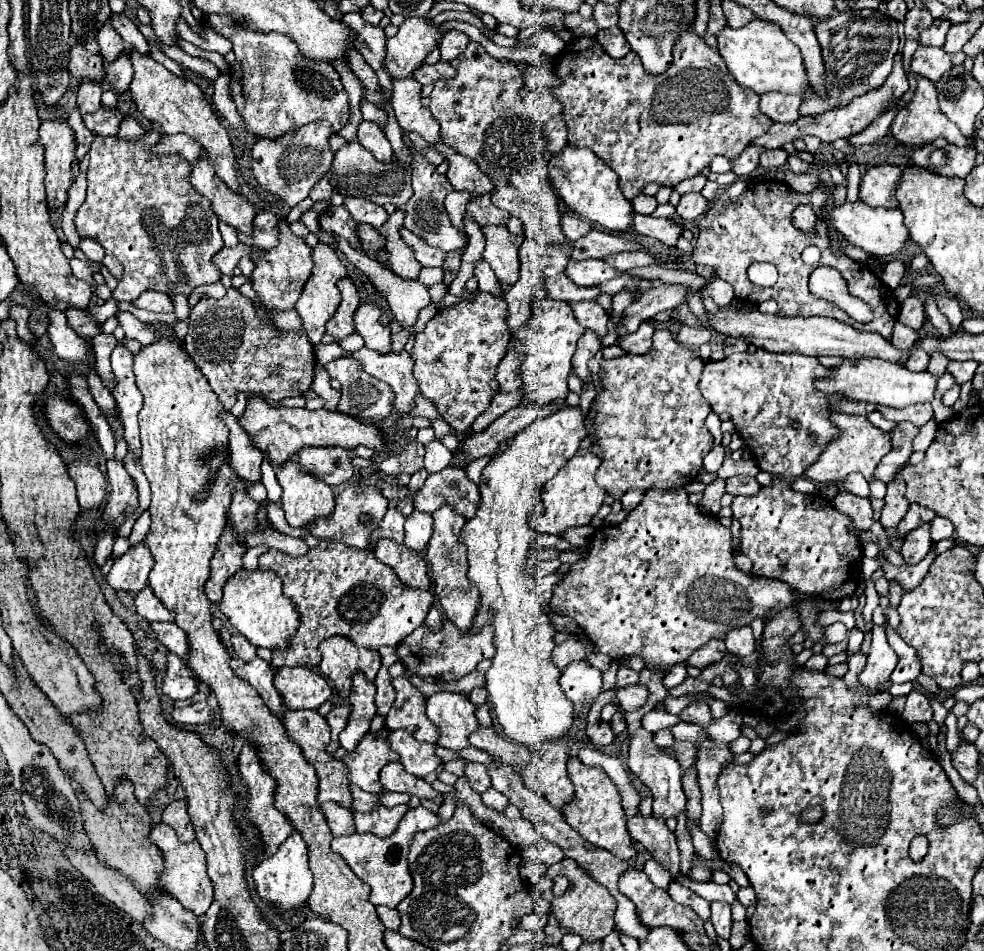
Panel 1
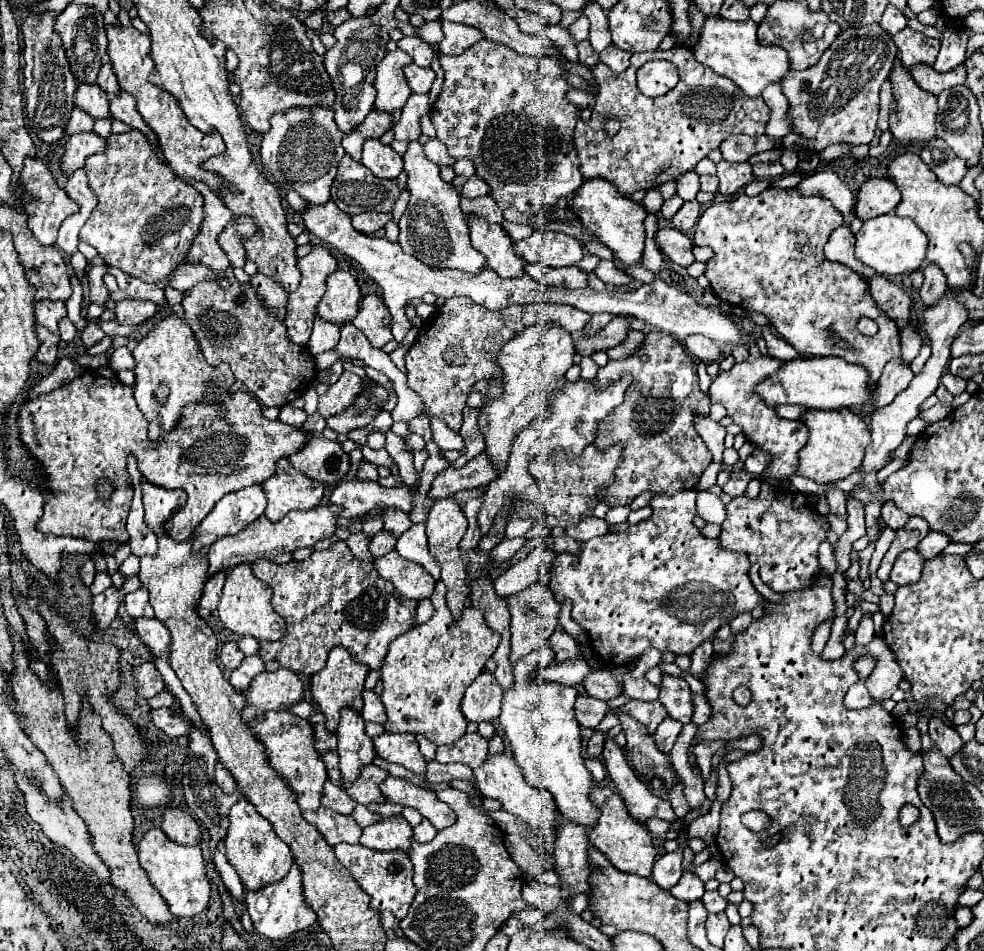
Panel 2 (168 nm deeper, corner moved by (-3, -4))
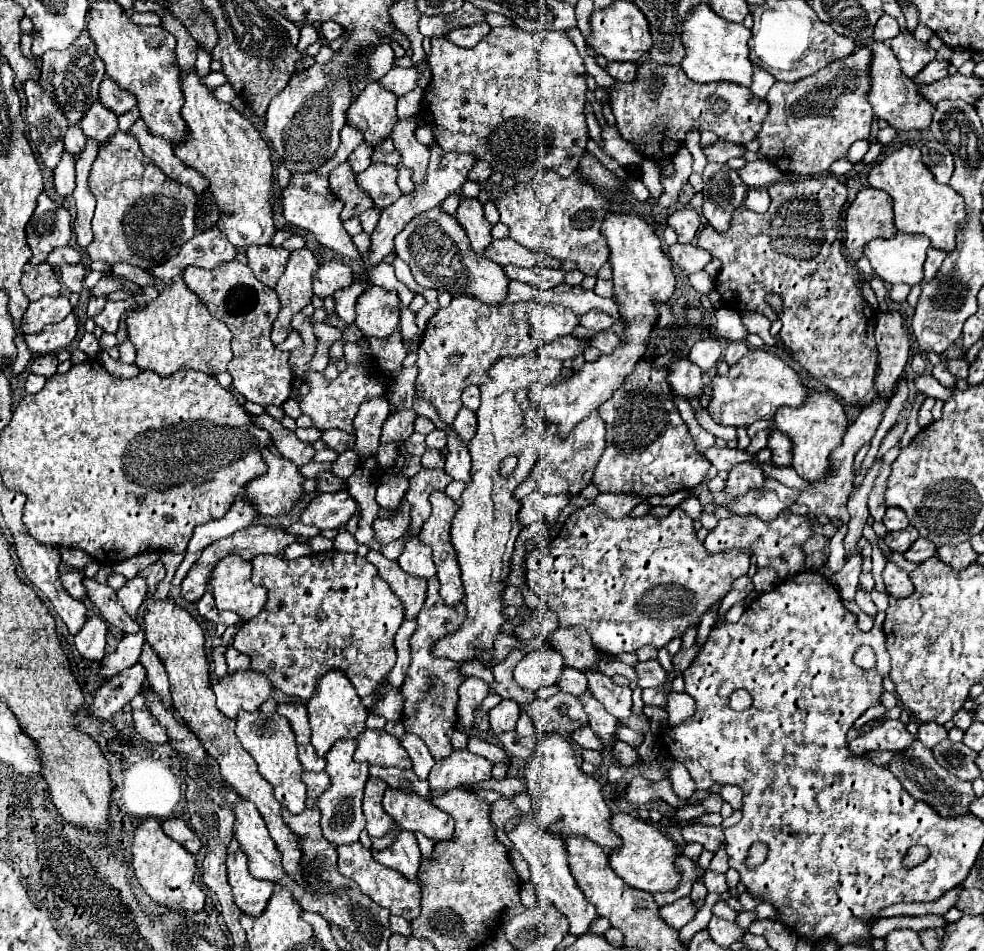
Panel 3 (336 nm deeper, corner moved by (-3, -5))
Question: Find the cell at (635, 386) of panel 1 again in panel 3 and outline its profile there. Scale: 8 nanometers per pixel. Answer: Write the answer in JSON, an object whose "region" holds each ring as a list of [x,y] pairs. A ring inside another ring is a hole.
{"region":[[[657,355],[643,357],[635,371],[625,379],[623,387],[613,393],[609,401],[599,407],[599,415],[607,427],[607,447],[599,459],[599,465],[593,475],[593,485],[601,493],[633,493],[639,497],[647,495],[669,495],[673,491],[691,489],[693,485],[701,483],[711,463],[703,459],[695,451],[695,443],[691,439],[687,423],[681,419],[677,405],[673,401],[671,385],[667,383],[667,367],[655,367],[653,361]]]}

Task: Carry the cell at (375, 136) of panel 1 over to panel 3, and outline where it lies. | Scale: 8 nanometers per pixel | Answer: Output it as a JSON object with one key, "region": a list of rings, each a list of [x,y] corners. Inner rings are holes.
{"region":[[[371,163],[365,171],[357,175],[359,187],[371,195],[375,201],[375,207],[389,207],[395,203],[401,195],[397,187],[397,175],[399,169],[395,165],[383,165],[383,163]]]}

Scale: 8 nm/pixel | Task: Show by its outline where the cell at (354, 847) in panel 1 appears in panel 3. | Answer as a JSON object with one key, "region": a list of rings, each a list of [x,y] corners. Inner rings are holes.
{"region":[[[359,841],[351,843],[351,845],[337,847],[337,853],[339,853],[339,873],[343,873],[345,877],[353,879],[367,897],[371,897],[381,907],[387,907],[391,911],[391,915],[401,915],[407,921],[419,917],[421,889],[419,889],[417,883],[411,883],[411,881],[407,881],[403,877],[403,873],[399,873],[395,869],[387,869],[387,867],[379,865],[377,861],[373,861],[371,851],[365,849]]]}

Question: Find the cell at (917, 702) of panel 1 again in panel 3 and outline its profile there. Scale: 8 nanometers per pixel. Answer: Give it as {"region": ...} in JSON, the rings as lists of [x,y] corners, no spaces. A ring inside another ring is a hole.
{"region":[[[921,723],[917,737],[923,745],[933,749],[935,745],[939,745],[939,741],[947,739],[947,731],[945,731],[945,727],[941,727],[937,723]]]}

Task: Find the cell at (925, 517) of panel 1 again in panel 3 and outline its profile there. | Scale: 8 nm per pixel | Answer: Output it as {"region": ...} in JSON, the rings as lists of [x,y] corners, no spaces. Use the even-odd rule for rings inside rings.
{"region":[[[911,527],[905,529],[905,531],[893,531],[893,533],[887,533],[887,539],[885,539],[887,547],[893,549],[893,551],[899,551],[899,553],[905,553],[905,551],[913,545],[913,541],[915,541],[913,537],[909,537],[909,531],[911,531]]]}

